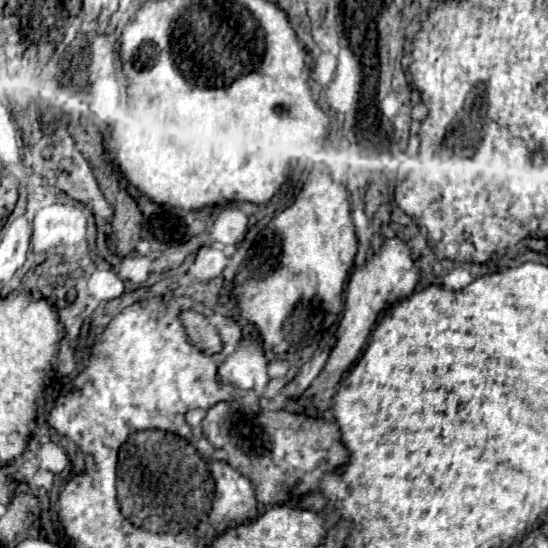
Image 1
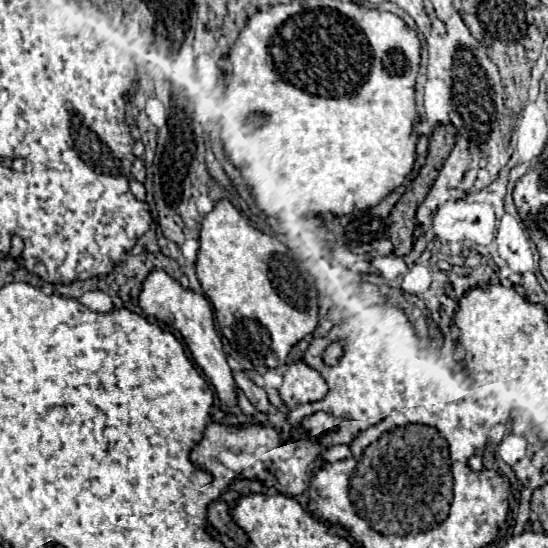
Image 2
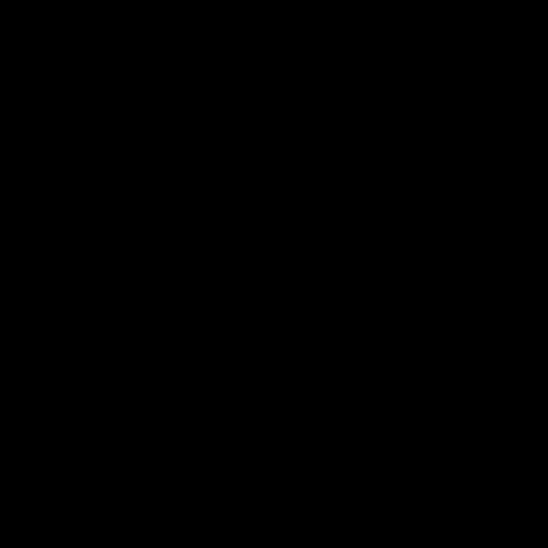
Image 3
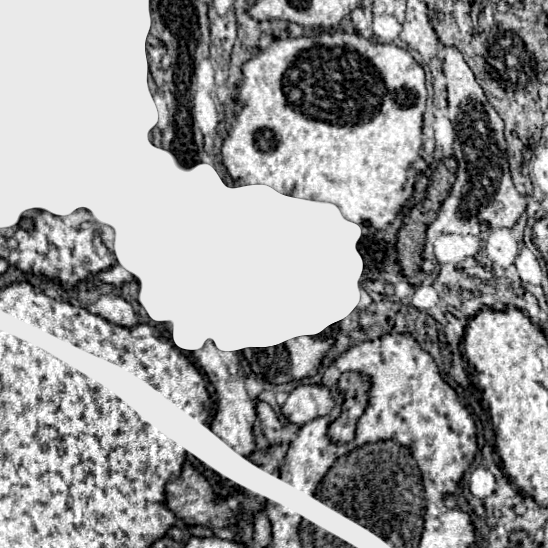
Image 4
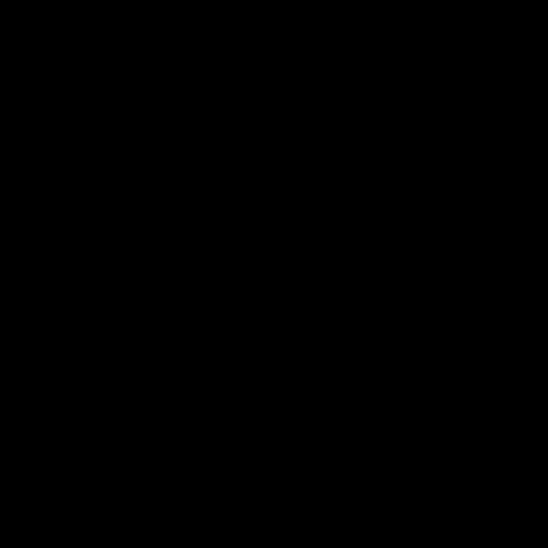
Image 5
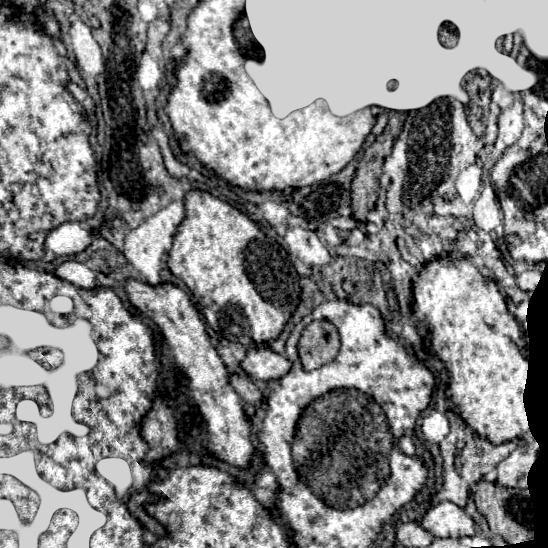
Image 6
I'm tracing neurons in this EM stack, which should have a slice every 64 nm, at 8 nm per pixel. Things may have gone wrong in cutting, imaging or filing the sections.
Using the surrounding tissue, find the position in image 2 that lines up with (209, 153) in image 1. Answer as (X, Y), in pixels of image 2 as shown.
(323, 165)

